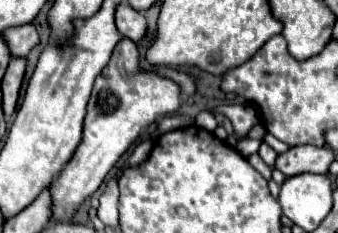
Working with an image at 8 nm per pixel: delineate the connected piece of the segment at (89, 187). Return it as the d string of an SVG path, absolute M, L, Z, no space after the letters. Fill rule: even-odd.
M122 39L114 49L110 65L106 65L106 69L96 77L84 119L82 141L62 169L60 177L56 177L52 183L54 217L62 213L70 217L76 207L100 187L108 171L140 137L142 129L152 125L158 117L176 113L180 109L180 85L168 77L160 77L154 71L142 71L138 57L140 55L134 41Z

